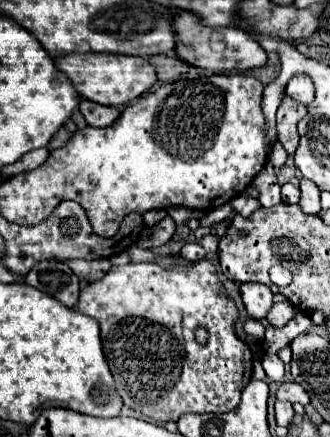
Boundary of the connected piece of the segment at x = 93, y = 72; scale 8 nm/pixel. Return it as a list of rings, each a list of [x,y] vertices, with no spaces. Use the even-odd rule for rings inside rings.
[[[71,53],[57,57],[55,65],[71,79],[81,97],[99,105],[127,105],[157,83],[155,67],[145,57],[109,53]]]

